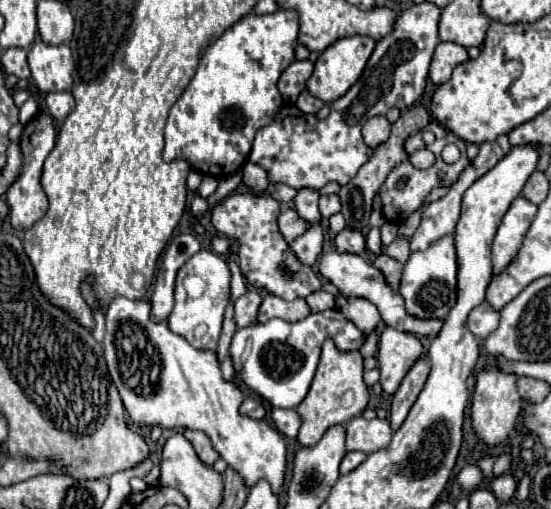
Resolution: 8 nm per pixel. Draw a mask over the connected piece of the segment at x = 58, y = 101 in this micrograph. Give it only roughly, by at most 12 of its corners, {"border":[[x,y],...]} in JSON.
{"border":[[70,91],[48,93],[46,107],[56,121],[74,109]]}

